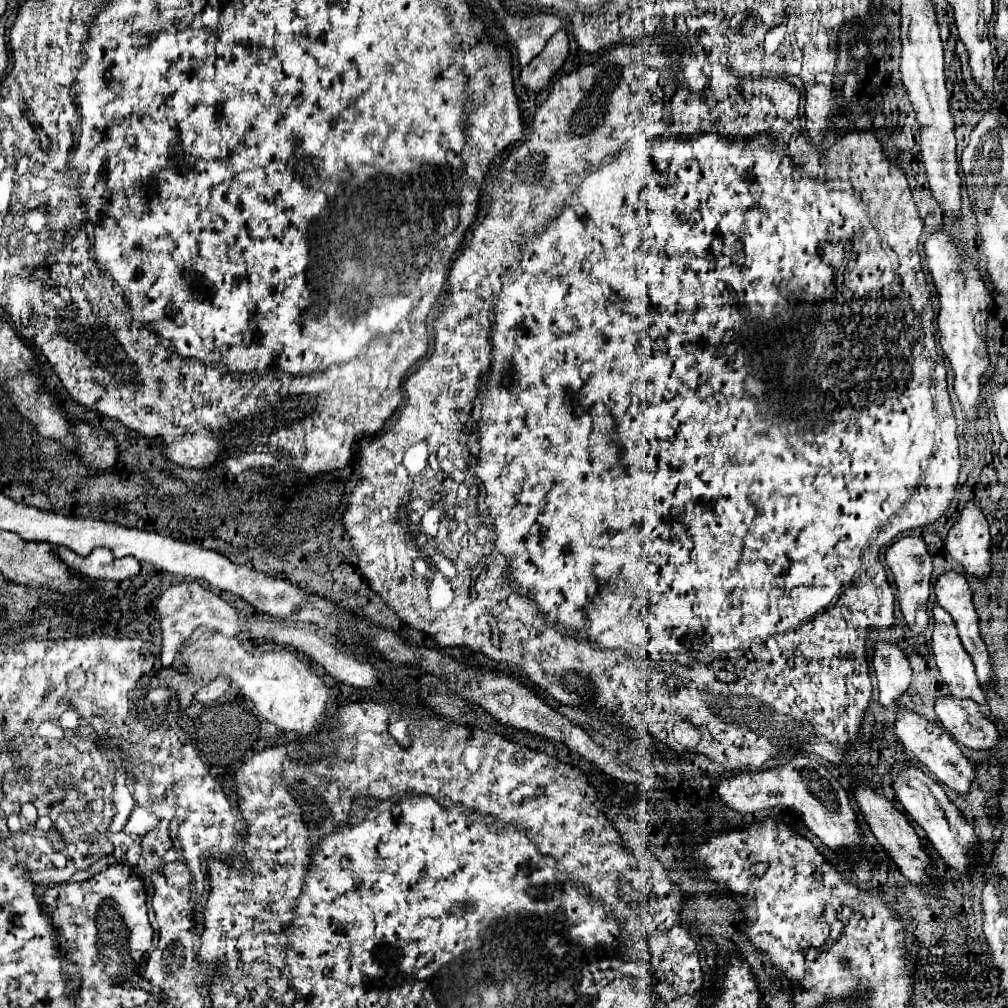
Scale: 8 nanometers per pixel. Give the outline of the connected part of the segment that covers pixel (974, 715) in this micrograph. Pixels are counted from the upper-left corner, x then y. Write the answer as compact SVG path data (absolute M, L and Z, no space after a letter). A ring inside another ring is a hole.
M938 697L936 715L942 727L952 735L958 745L976 751L996 749L1000 743L1000 733L996 725L980 713L980 707L972 699L954 699Z

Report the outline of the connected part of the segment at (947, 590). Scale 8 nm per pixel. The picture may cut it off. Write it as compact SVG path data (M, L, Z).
M954 571L944 573L944 575L938 579L938 583L936 583L936 599L938 599L938 605L944 607L944 609L952 615L952 619L954 619L954 623L956 623L956 627L958 627L960 639L962 639L966 651L970 653L974 665L976 665L976 675L978 675L978 679L980 679L980 687L982 687L982 689L992 689L994 671L992 671L992 667L990 667L990 655L988 655L988 651L986 651L986 645L982 643L982 637L980 637L978 615L976 615L974 605L972 605L972 593L970 593L970 585L968 585L966 577L964 577L964 575L958 575L958 573L954 573Z

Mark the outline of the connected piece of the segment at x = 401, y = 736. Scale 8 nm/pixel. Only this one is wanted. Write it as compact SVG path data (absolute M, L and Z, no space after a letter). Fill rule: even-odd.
M396 719L390 723L390 735L402 745L402 747L408 747L410 745L410 739L408 739L408 719Z

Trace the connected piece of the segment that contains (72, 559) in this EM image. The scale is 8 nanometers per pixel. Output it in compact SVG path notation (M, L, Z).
M56 547L56 555L76 573L92 577L92 579L114 579L124 581L140 573L140 561L134 557L116 559L110 549L94 549L88 557L76 555L66 547Z

